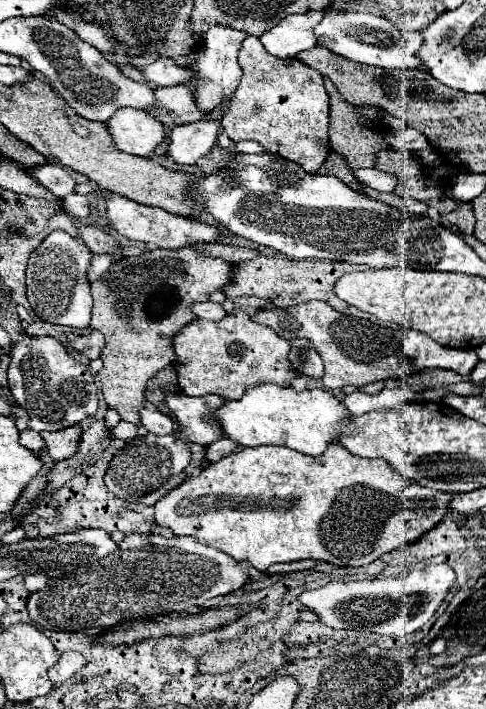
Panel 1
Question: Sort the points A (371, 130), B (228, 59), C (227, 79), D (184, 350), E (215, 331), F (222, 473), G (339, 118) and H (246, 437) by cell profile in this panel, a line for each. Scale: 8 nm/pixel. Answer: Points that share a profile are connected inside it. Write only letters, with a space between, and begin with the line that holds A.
A G
B C
D E
F
H

